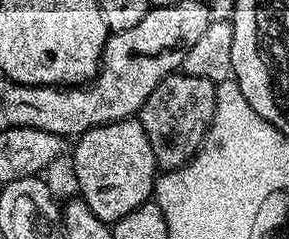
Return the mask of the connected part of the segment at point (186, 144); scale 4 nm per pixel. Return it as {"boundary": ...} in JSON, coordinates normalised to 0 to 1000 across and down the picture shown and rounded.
{"boundary":[[[612,301],[567,322],[561,347],[519,385],[484,456],[478,502],[557,707],[585,715],[637,695],[702,607],[747,448],[744,364],[747,351],[709,322]]]}

